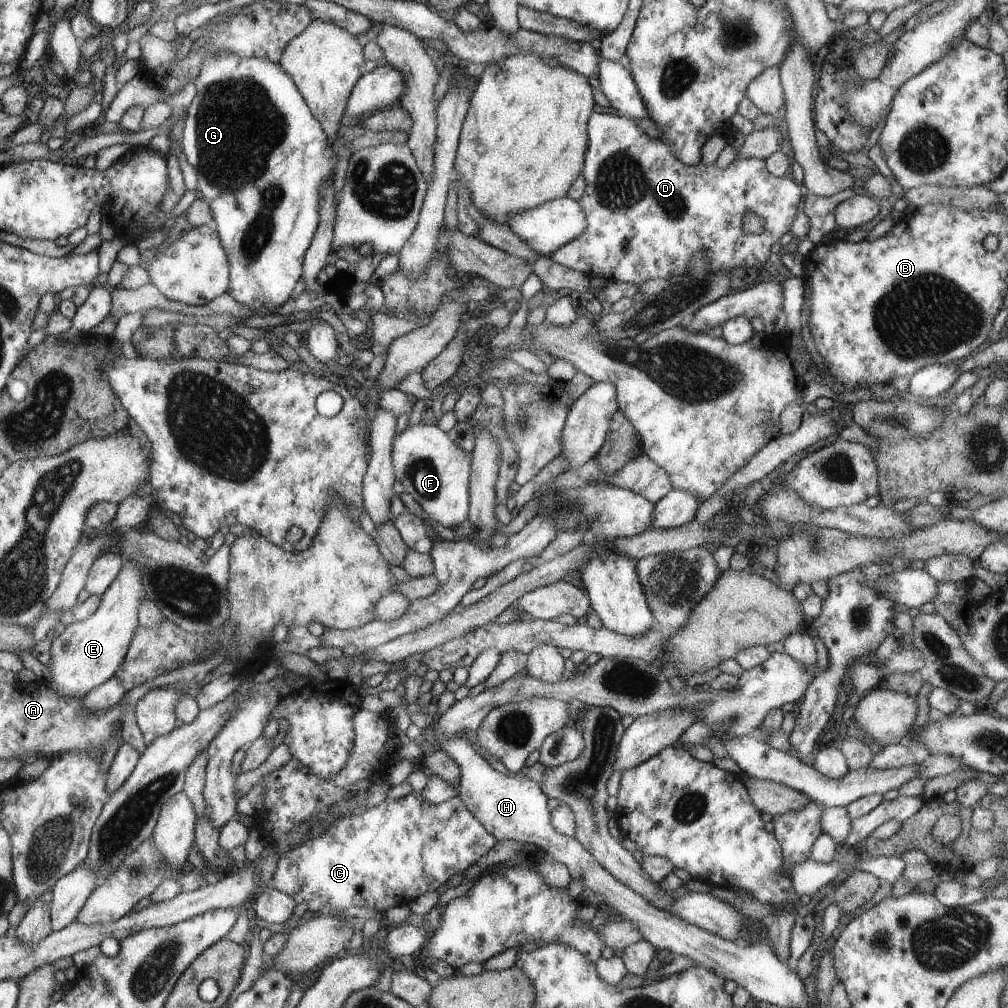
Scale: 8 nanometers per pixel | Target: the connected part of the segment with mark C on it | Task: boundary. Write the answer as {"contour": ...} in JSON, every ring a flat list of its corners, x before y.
{"contour":[[410,793,394,802,380,802,358,816,346,816,330,824,318,838,307,840,300,847,288,850,278,860,278,869,267,889,277,889,292,896,299,904,306,904,304,917,318,917,320,910,330,904,333,913,355,906,374,909,378,913,400,904,410,904,418,896,433,892,464,872,468,866,487,854,498,840,490,833,464,804,460,797,440,804,430,804,420,793]]}

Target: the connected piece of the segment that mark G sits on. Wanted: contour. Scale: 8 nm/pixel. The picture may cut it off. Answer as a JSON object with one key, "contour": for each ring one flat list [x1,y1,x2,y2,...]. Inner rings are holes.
{"contour":[[224,52,218,54,218,56,212,56,210,62,202,68,202,74,196,79,195,85,198,92,196,92,196,97,192,100,190,107,187,108,188,116,184,119,185,126,180,137,181,152,184,153,187,162,197,171,197,190,202,192,204,202,209,204,213,226,220,234,226,253,229,254,232,264,229,294,244,308,248,308,252,314,260,316,274,315,276,310,292,296,296,282,302,276,302,260,305,260,304,252,307,252,306,248,310,246,318,228,321,226,322,191,325,190,326,184,334,182,335,168,338,162,337,149,328,144,324,130,319,125,318,120,314,119,309,105,306,104,292,80,293,78,282,69,280,63,274,64,270,60,240,58,236,54,232,56,232,54,224,54]]}

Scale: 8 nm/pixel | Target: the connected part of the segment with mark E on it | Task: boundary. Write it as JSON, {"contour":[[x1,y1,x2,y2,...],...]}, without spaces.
{"contour":[[125,560,125,566,113,586,102,594,98,610,84,621,74,621,52,641,52,662,47,667,49,678,45,683,60,698,85,698,94,688,113,679,125,663,134,632,140,627,140,607,145,601,145,586,138,564]]}

